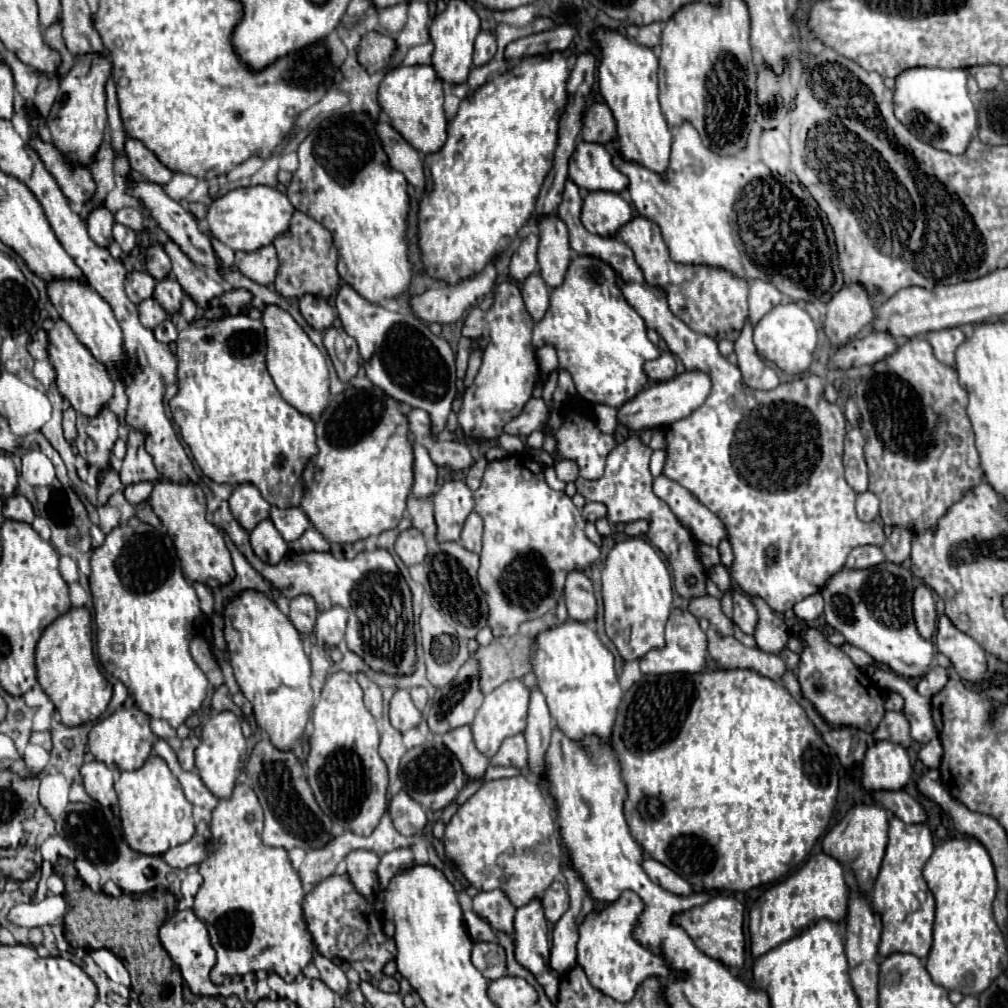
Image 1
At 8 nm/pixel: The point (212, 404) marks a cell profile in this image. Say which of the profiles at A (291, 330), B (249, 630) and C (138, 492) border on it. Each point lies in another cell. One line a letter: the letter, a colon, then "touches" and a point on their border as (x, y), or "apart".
A: touches (274, 382)
B: apart
C: apart

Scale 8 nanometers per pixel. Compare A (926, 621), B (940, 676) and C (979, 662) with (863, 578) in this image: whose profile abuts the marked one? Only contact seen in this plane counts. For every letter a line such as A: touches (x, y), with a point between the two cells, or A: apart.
A: touches (914, 617)
B: touches (928, 672)
C: touches (934, 645)

